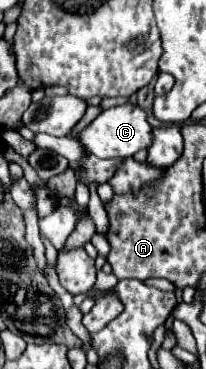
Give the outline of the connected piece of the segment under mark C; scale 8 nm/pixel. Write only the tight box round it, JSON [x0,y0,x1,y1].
[79,103,151,157]

